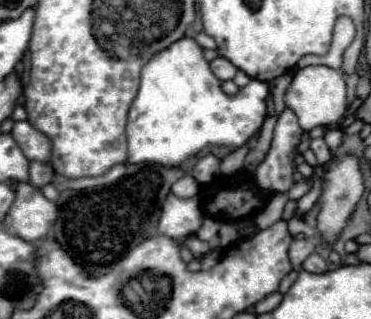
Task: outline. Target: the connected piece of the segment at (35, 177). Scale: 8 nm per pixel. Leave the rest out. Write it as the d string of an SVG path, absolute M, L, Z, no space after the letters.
M31 161L31 165L29 165L29 175L31 175L31 183L33 183L35 187L43 187L43 185L51 183L55 171L53 171L49 165L41 163L41 161Z

